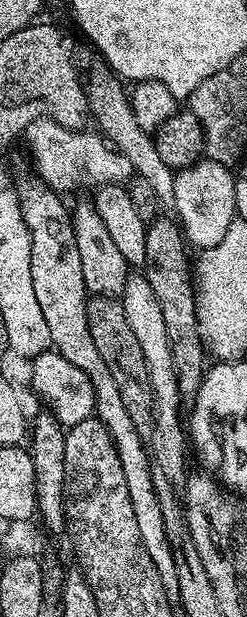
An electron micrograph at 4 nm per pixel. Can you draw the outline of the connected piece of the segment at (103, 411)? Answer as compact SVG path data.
M31 180L18 185L18 192L22 219L26 219L26 227L30 230L30 280L34 283L34 296L38 299L38 307L42 307L46 327L50 327L52 349L62 359L74 363L78 371L86 371L96 392L94 416L110 431L118 451L118 463L122 463L122 473L126 475L126 489L130 491L130 504L134 506L142 547L150 551L150 559L154 559L154 567L158 567L166 595L170 599L179 598L178 567L174 563L166 527L162 524L162 503L158 503L154 491L154 461L149 446L145 438L138 435L134 423L130 423L130 411L126 411L122 404L122 394L114 384L114 375L110 375L106 363L102 363L102 355L98 355L98 346L90 336L90 323L86 319L90 294L86 279L82 279L82 259L78 256L72 214L69 206L64 206L65 198L61 194L55 193L45 181Z

